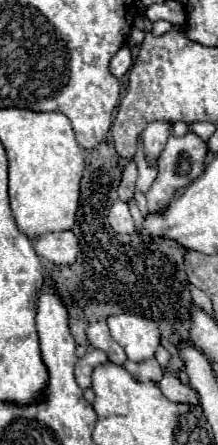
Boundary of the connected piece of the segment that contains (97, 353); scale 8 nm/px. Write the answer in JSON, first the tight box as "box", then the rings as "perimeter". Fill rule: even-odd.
{"box":[76,349,108,389],"perimeter":[[[92,349],[82,359],[78,359],[78,363],[76,363],[76,381],[78,381],[78,385],[82,389],[88,389],[92,385],[92,371],[98,365],[104,365],[104,363],[108,363],[108,357],[100,349]]]}

